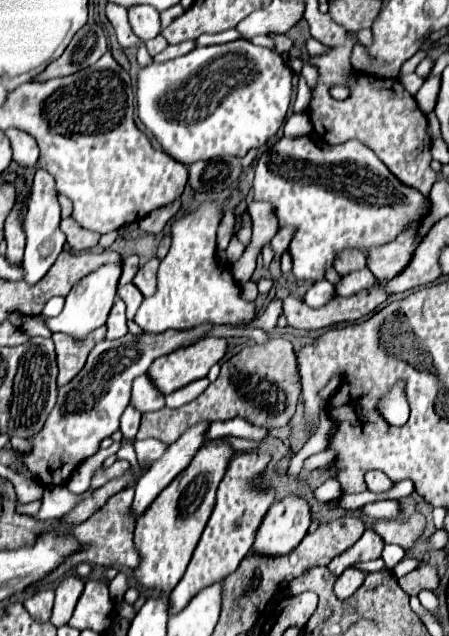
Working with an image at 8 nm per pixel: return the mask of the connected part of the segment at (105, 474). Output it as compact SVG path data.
M119 460L119 467L100 468L94 474L94 480L92 480L92 486L90 488L102 487L108 481L123 475L129 468L130 464L126 460Z

